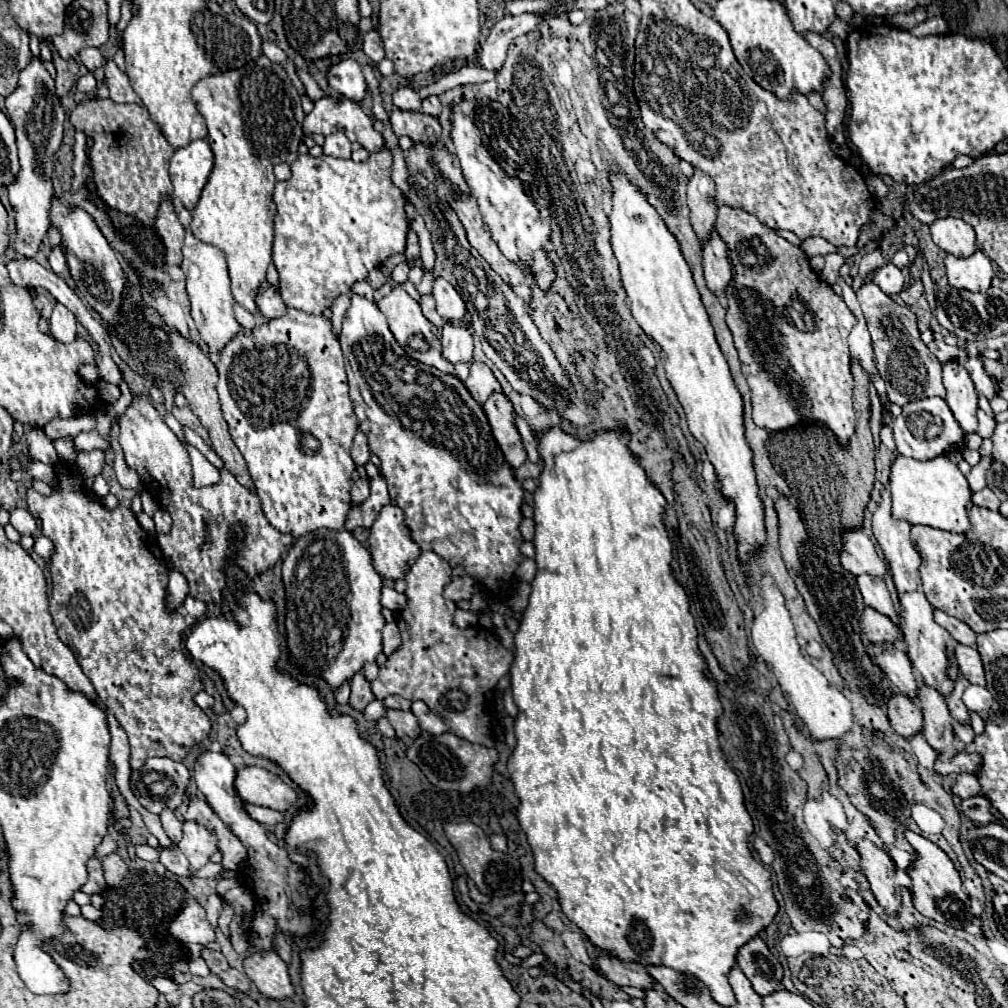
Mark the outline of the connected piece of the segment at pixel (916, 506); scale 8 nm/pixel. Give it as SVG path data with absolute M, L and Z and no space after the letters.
M898 455L896 461L890 467L890 493L892 493L892 513L896 519L906 519L912 525L928 525L952 533L964 533L970 527L968 521L968 505L970 497L976 505L984 505L986 509L998 511L1000 499L986 487L972 495L972 489L952 461L948 461L944 455L928 459L928 461L916 461L904 455Z

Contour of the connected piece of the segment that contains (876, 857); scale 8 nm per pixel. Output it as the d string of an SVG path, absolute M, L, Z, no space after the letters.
M870 841L858 843L858 853L862 857L862 871L870 883L870 889L878 901L878 905L884 907L884 911L894 917L902 905L902 889L896 885L896 865L886 855L886 851L878 849Z

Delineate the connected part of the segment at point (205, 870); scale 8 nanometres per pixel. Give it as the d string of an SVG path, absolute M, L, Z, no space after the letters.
M206 863L196 875L198 877L212 877L212 879L220 879L222 875L220 875L220 871L222 871L222 865L218 865L218 863Z

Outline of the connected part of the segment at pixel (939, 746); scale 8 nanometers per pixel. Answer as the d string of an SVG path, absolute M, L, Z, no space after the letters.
M922 685L918 691L918 701L924 713L924 729L928 745L944 759L952 759L956 755L954 749L954 719L946 707L946 701L930 687Z

